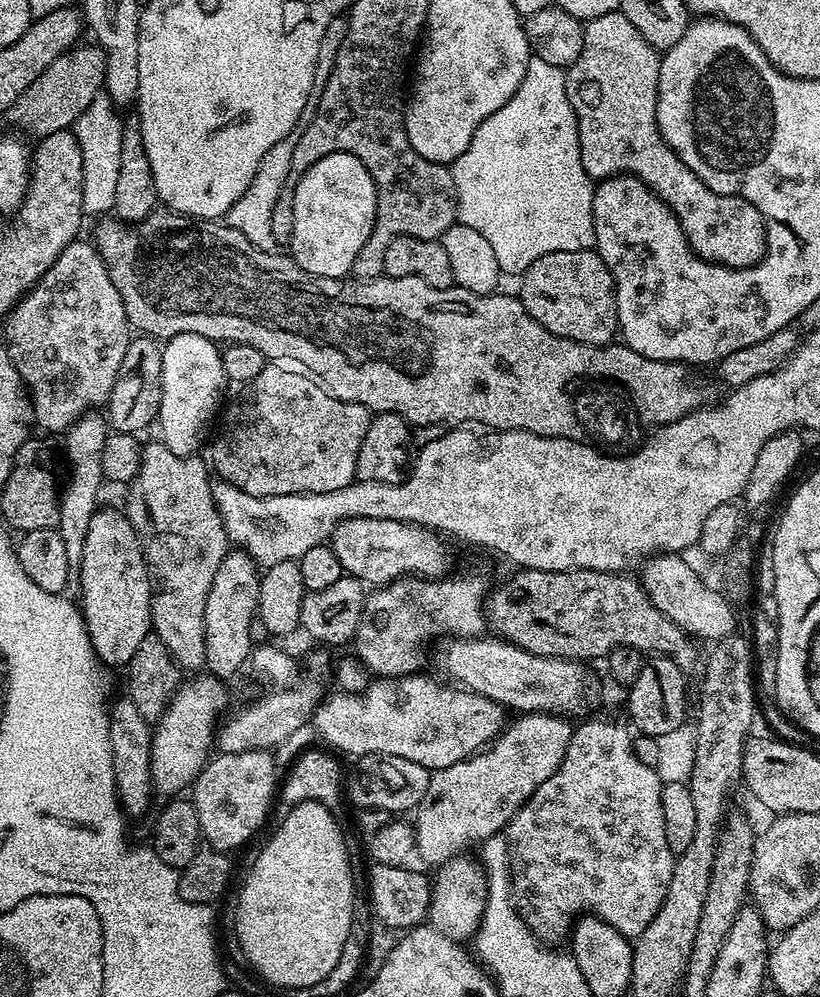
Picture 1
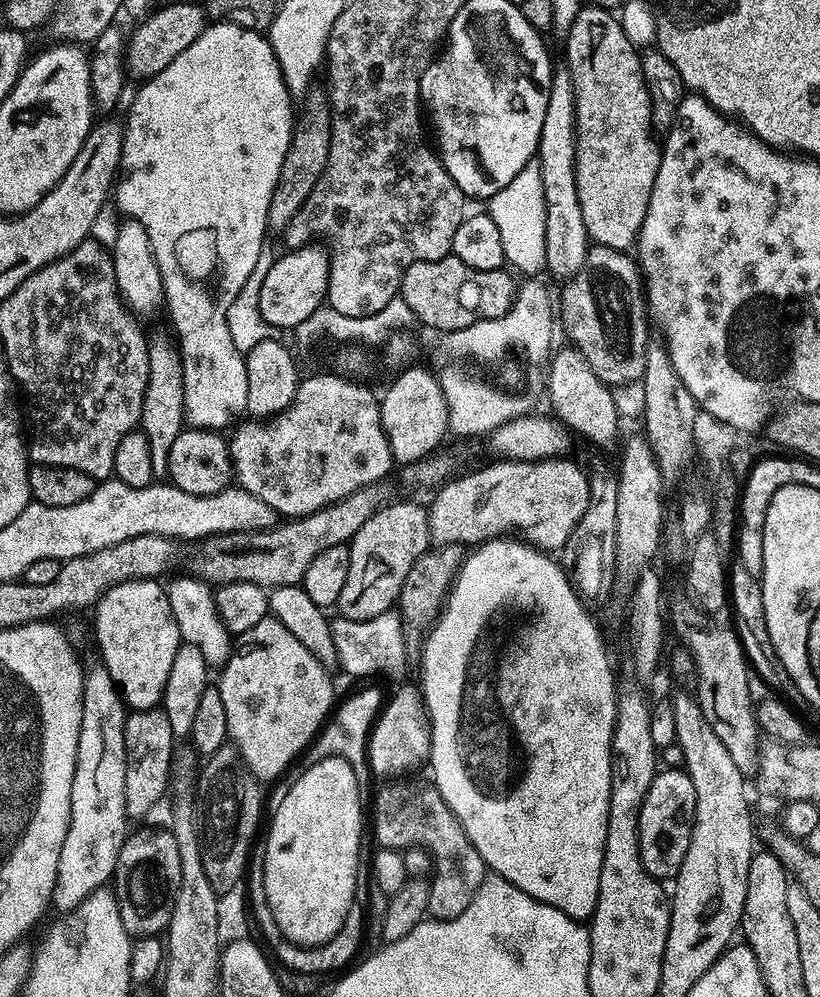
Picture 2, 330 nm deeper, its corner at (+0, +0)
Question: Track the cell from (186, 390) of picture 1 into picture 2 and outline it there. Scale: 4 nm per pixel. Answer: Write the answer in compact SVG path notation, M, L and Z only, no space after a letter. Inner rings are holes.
M212 22L205 27L204 32L162 70L162 74L151 76L149 80L139 85L136 97L128 108L128 121L123 121L124 145L120 155L122 175L114 188L114 204L124 211L125 217L142 222L146 226L146 234L150 234L150 246L156 255L158 270L162 274L164 283L163 303L172 315L172 328L178 341L182 358L182 374L184 375L184 419L193 428L207 428L209 430L224 430L224 427L235 425L247 413L246 406L246 366L245 353L234 346L230 339L230 326L226 322L226 314L230 310L230 302L238 298L242 286L246 286L246 278L254 270L258 262L258 254L266 246L264 232L269 231L268 211L270 210L270 194L274 194L274 186L278 182L278 170L282 170L282 158L286 158L292 126L294 123L294 103L282 70L276 61L276 55L271 44L259 31L241 28L231 22Z

